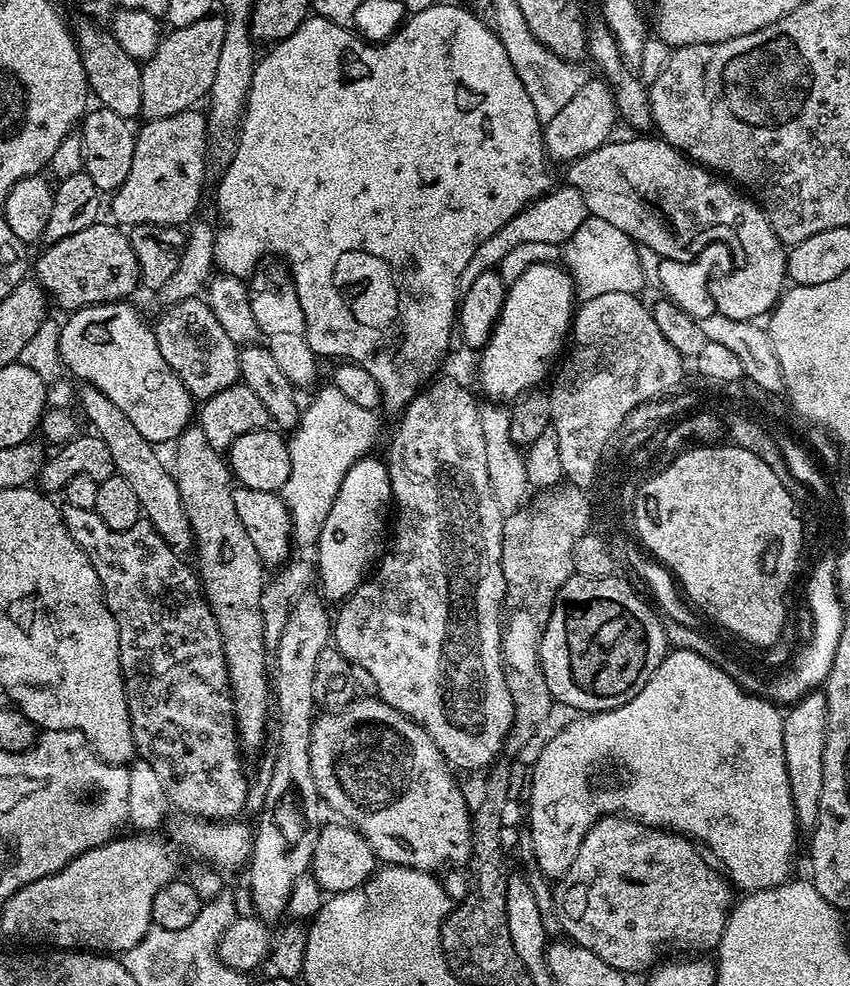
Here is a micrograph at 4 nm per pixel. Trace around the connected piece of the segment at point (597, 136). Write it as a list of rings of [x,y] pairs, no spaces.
[[[585,79],[584,85],[570,98],[570,102],[554,118],[543,125],[544,151],[548,153],[549,161],[564,160],[571,162],[581,160],[586,154],[598,150],[603,144],[613,139],[612,127],[618,123],[618,113],[615,94],[603,79]]]

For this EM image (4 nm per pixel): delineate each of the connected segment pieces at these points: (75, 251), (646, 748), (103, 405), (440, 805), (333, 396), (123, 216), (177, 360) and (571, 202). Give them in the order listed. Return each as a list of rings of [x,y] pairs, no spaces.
[[[98,222],[94,226],[86,226],[86,230],[78,230],[78,234],[70,234],[70,238],[62,238],[58,242],[48,244],[45,252],[34,260],[34,276],[39,287],[50,297],[51,303],[60,308],[75,310],[89,308],[91,304],[109,304],[115,300],[127,301],[135,288],[141,287],[138,258],[134,254],[134,246],[130,246],[130,238],[123,227],[115,223]]]
[[[672,650],[664,660],[650,674],[650,682],[630,698],[622,706],[609,712],[593,712],[581,715],[580,720],[572,720],[561,732],[556,732],[544,744],[544,749],[536,756],[536,765],[532,768],[532,789],[528,792],[528,828],[526,835],[532,839],[532,860],[535,867],[542,870],[542,874],[549,881],[559,881],[561,876],[570,870],[574,858],[578,858],[578,846],[582,846],[582,838],[601,816],[619,814],[652,828],[671,830],[706,849],[707,855],[722,869],[723,875],[741,893],[766,892],[770,888],[779,888],[788,883],[792,872],[792,859],[796,856],[796,811],[790,794],[790,778],[786,772],[786,750],[782,746],[782,726],[784,717],[781,709],[770,700],[762,696],[748,695],[728,677],[719,663],[711,664],[700,652],[682,652],[686,650]]]
[[[91,386],[81,387],[80,408],[84,411],[89,422],[93,424],[95,435],[106,442],[106,447],[110,450],[110,455],[114,457],[116,475],[126,478],[130,482],[134,494],[138,494],[138,502],[143,519],[152,525],[152,529],[164,539],[167,544],[181,554],[190,553],[194,548],[194,535],[190,518],[186,516],[182,494],[178,494],[176,477],[166,465],[160,461],[157,445],[151,444],[142,434],[138,434],[138,429],[102,390]]]
[[[353,699],[347,706],[325,711],[325,716],[317,715],[312,721],[310,770],[321,801],[360,832],[370,842],[377,861],[385,865],[401,864],[430,873],[447,864],[467,865],[472,855],[474,816],[452,781],[453,769],[422,726],[407,720],[385,700],[371,699]]]
[[[328,382],[325,388],[319,388],[315,389],[316,397],[303,405],[300,423],[288,440],[290,478],[286,478],[286,486],[278,493],[292,513],[295,539],[308,542],[314,542],[320,537],[322,522],[326,522],[326,514],[330,514],[334,506],[338,486],[342,486],[346,470],[350,470],[350,466],[354,466],[361,456],[373,451],[372,443],[380,428],[379,415],[362,410],[362,406],[350,402],[350,398],[346,398],[338,386]]]
[[[189,110],[141,125],[136,132],[130,174],[126,174],[126,182],[110,196],[111,219],[120,226],[187,225],[197,215],[196,207],[204,196],[204,172],[209,149],[205,113]]]
[[[207,299],[183,300],[163,310],[160,321],[154,324],[158,350],[162,350],[162,358],[166,358],[170,370],[178,374],[193,398],[203,402],[218,394],[218,390],[241,383],[240,348],[230,342]]]
[[[562,184],[562,187],[559,185],[553,191],[545,193],[544,196],[525,207],[518,215],[506,222],[506,225],[502,226],[497,233],[492,234],[490,238],[486,238],[478,246],[474,258],[469,261],[469,265],[459,275],[457,295],[459,297],[465,296],[467,291],[470,290],[471,284],[480,274],[493,271],[496,267],[499,267],[501,260],[517,246],[526,242],[565,245],[588,216],[586,200],[576,187]]]

